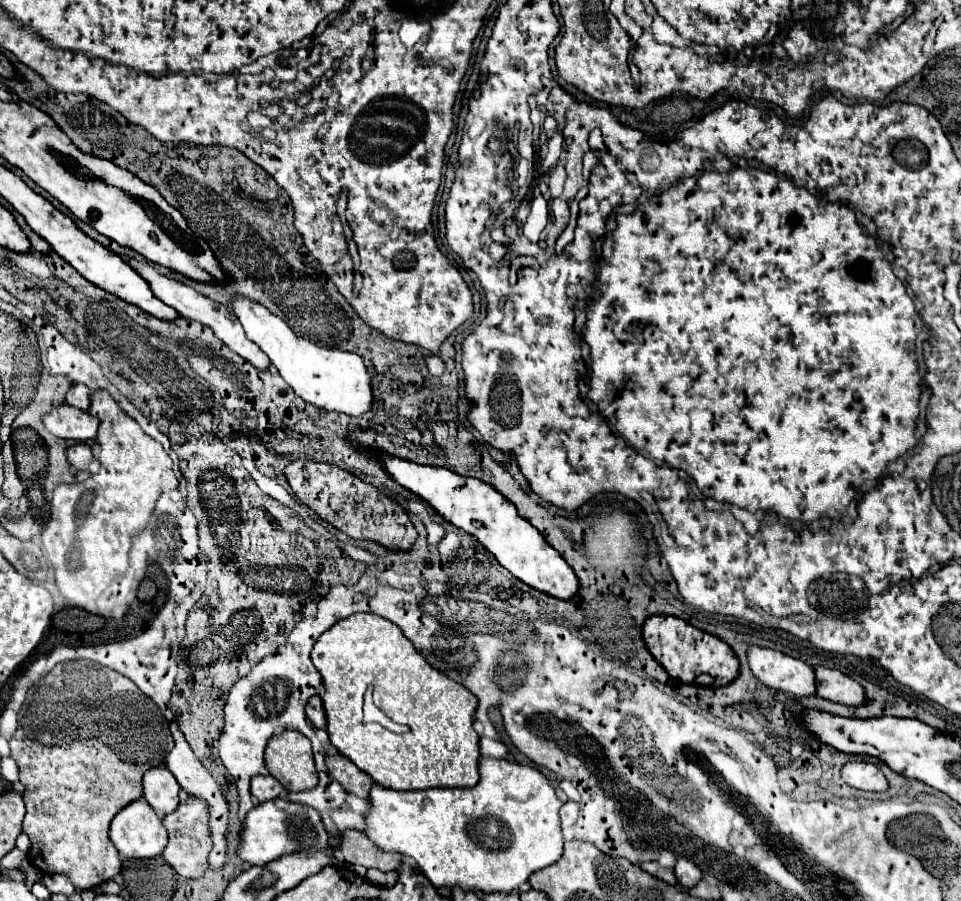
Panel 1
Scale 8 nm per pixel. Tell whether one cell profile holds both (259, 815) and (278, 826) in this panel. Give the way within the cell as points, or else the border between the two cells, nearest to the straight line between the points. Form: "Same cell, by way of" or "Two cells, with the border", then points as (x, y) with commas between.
Same cell, by way of (275, 825)

